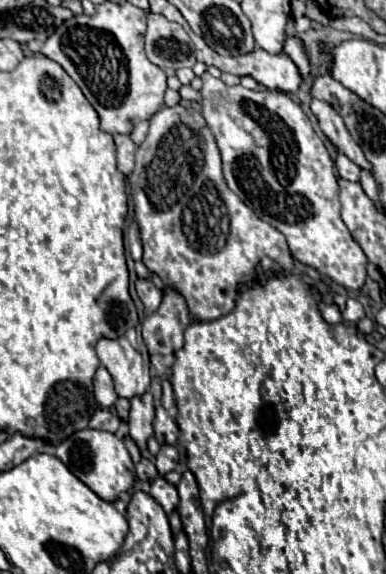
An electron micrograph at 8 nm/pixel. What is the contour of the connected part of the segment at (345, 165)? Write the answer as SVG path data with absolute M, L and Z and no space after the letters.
M337 153L335 157L335 169L337 173L343 177L343 179L349 179L349 181L359 181L359 167L349 159L345 157L343 153Z

